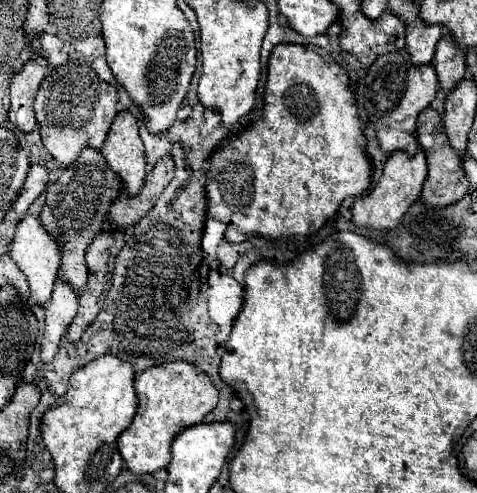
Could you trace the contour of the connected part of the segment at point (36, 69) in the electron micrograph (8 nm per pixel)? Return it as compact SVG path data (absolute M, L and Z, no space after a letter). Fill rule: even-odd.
M35 56L13 76L13 82L9 86L11 108L7 112L7 118L21 132L29 133L37 125L33 105L47 66L49 62L45 58Z

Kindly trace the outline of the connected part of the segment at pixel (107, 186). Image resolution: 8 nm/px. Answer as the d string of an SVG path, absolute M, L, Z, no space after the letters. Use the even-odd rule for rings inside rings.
M83 148L79 158L63 170L63 176L59 176L57 182L47 188L47 200L41 208L41 222L45 230L61 244L63 258L59 276L65 278L77 290L83 290L87 282L85 250L91 240L101 232L101 224L107 218L107 210L113 202L113 196L117 196L117 188L121 188L121 178L109 168L101 152L93 148ZM67 170L73 170L75 176L67 176Z

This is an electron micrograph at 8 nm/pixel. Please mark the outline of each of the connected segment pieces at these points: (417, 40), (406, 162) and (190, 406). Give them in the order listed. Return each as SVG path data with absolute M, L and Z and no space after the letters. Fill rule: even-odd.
M407 24L407 50L413 64L429 64L435 54L435 46L443 36L441 24Z
M403 150L389 154L389 158L383 166L379 184L367 196L355 198L355 204L351 208L353 222L357 226L369 226L369 228L377 228L377 230L397 228L397 224L401 222L401 216L419 198L425 178L427 178L427 162L425 162L423 150L417 150L415 156L407 156L407 152L403 152Z
M185 360L159 364L141 372L135 378L135 388L137 388L139 408L129 428L119 436L117 448L125 460L125 466L131 472L151 474L169 464L171 460L169 448L175 436L181 430L203 422L203 418L215 408L219 392L205 372L199 372L193 364Z

